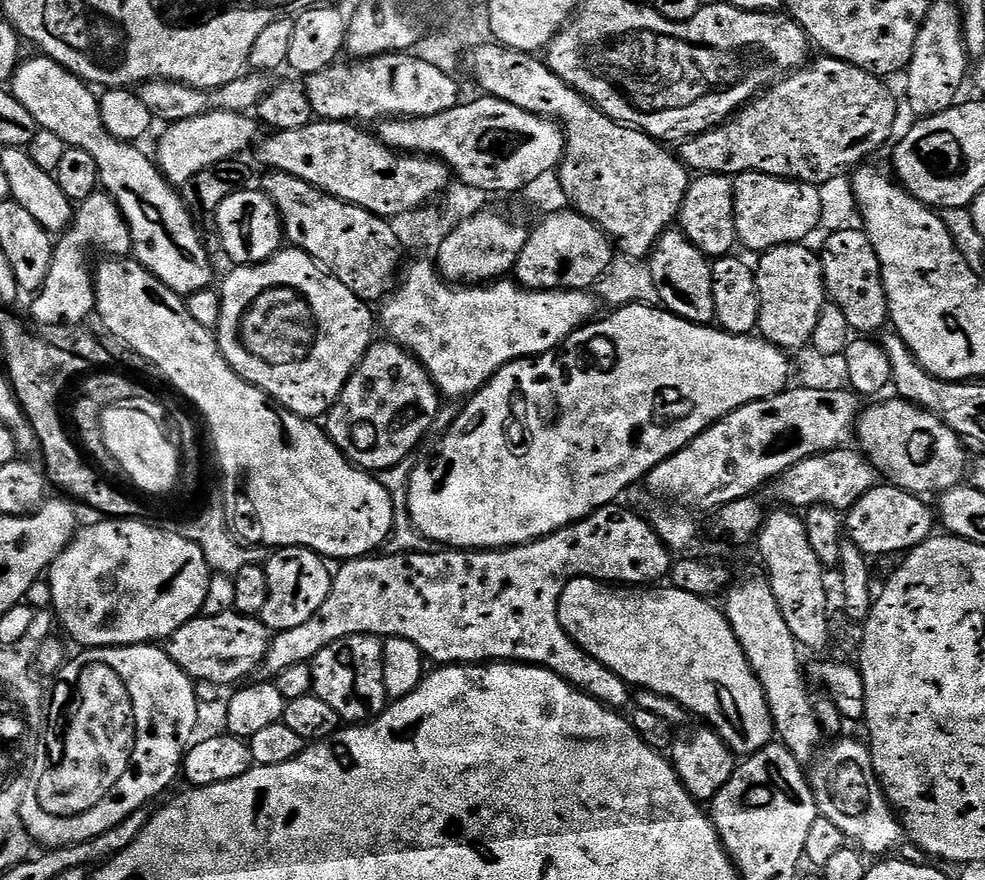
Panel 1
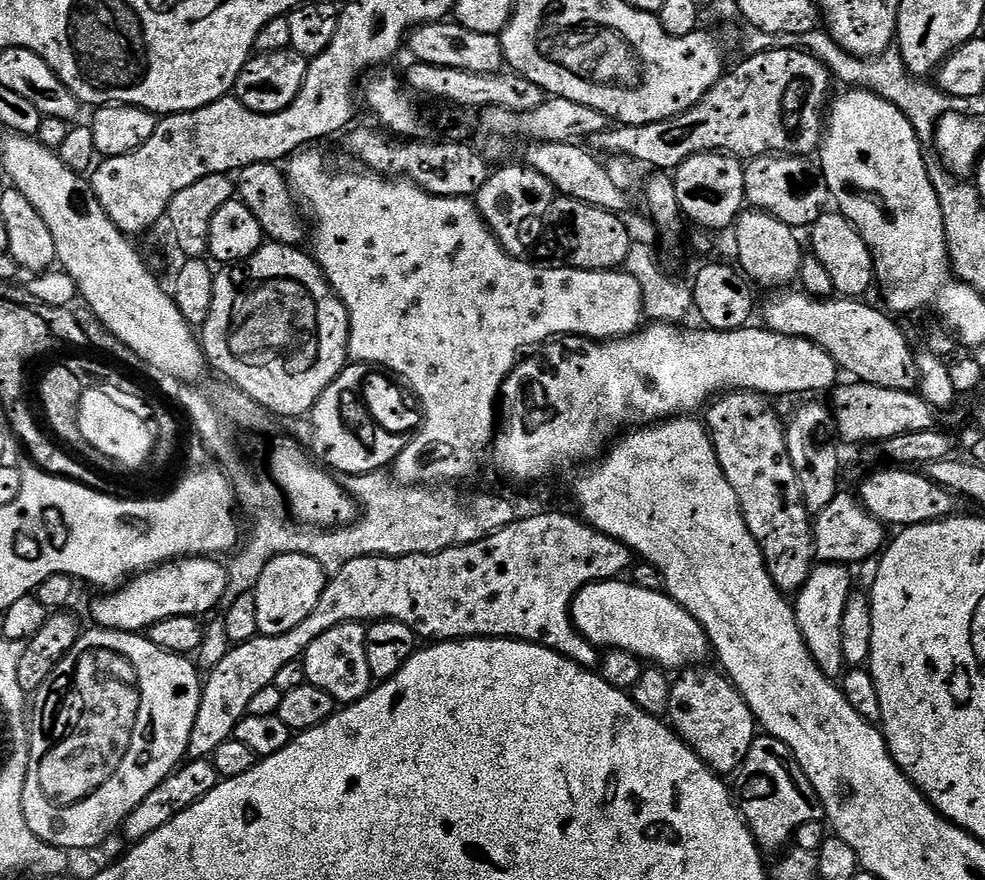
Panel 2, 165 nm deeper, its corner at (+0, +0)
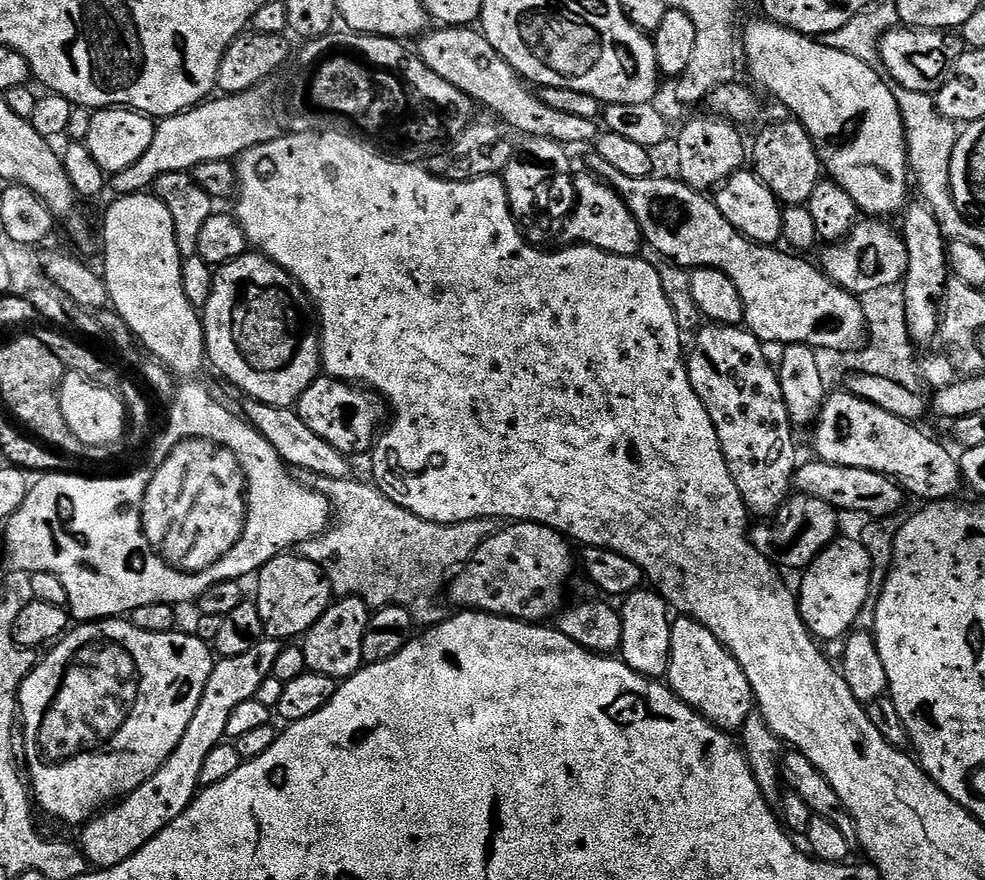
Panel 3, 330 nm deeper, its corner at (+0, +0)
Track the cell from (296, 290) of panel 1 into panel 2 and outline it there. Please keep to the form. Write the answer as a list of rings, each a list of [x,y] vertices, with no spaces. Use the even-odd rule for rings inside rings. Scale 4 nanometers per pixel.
[[[265,242],[250,258],[238,260],[235,264],[221,267],[216,272],[216,281],[214,282],[214,306],[210,306],[210,318],[202,326],[202,347],[207,363],[211,367],[213,364],[221,372],[219,375],[225,381],[236,384],[254,402],[260,403],[269,414],[276,418],[278,416],[307,417],[313,406],[318,402],[318,398],[339,378],[340,372],[350,360],[348,354],[348,311],[346,306],[332,291],[327,278],[324,277],[324,271],[320,269],[315,259],[307,251],[304,251],[305,253],[300,251],[304,250],[290,244]]]

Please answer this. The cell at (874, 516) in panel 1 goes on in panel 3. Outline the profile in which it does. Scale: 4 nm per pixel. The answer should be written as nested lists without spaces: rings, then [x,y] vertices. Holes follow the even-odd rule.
[[[799,494],[789,495],[784,505],[771,522],[760,522],[751,529],[750,539],[765,558],[771,560],[777,569],[797,568],[803,570],[832,545],[837,539],[840,524],[836,521],[837,509],[832,508],[822,498],[810,498]]]

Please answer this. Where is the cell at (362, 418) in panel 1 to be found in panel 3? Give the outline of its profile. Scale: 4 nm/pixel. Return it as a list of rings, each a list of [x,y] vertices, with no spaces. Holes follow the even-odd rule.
[[[327,374],[317,378],[298,401],[302,422],[319,438],[325,439],[335,450],[349,458],[355,458],[359,452],[367,453],[376,443],[378,433],[385,423],[384,412],[386,420],[385,405],[375,391],[346,380],[334,380]]]

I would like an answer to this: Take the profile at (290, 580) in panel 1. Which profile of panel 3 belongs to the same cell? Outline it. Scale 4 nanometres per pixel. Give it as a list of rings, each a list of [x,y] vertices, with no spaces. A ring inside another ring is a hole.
[[[281,554],[275,556],[270,562],[266,562],[258,573],[260,581],[256,584],[256,596],[254,603],[262,614],[262,626],[264,627],[265,637],[269,640],[278,640],[281,642],[292,642],[297,638],[303,637],[322,618],[326,609],[334,603],[334,593],[332,583],[328,576],[314,562],[310,562],[306,557],[299,554]]]

